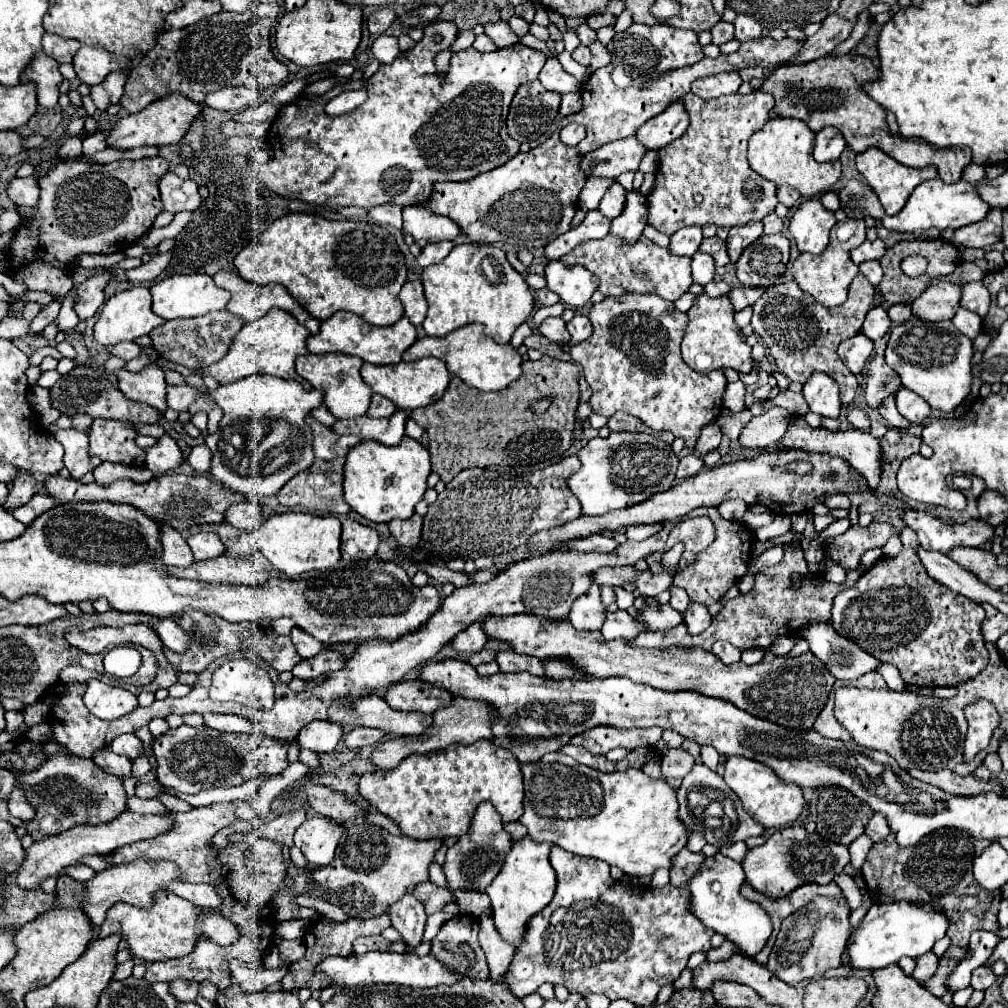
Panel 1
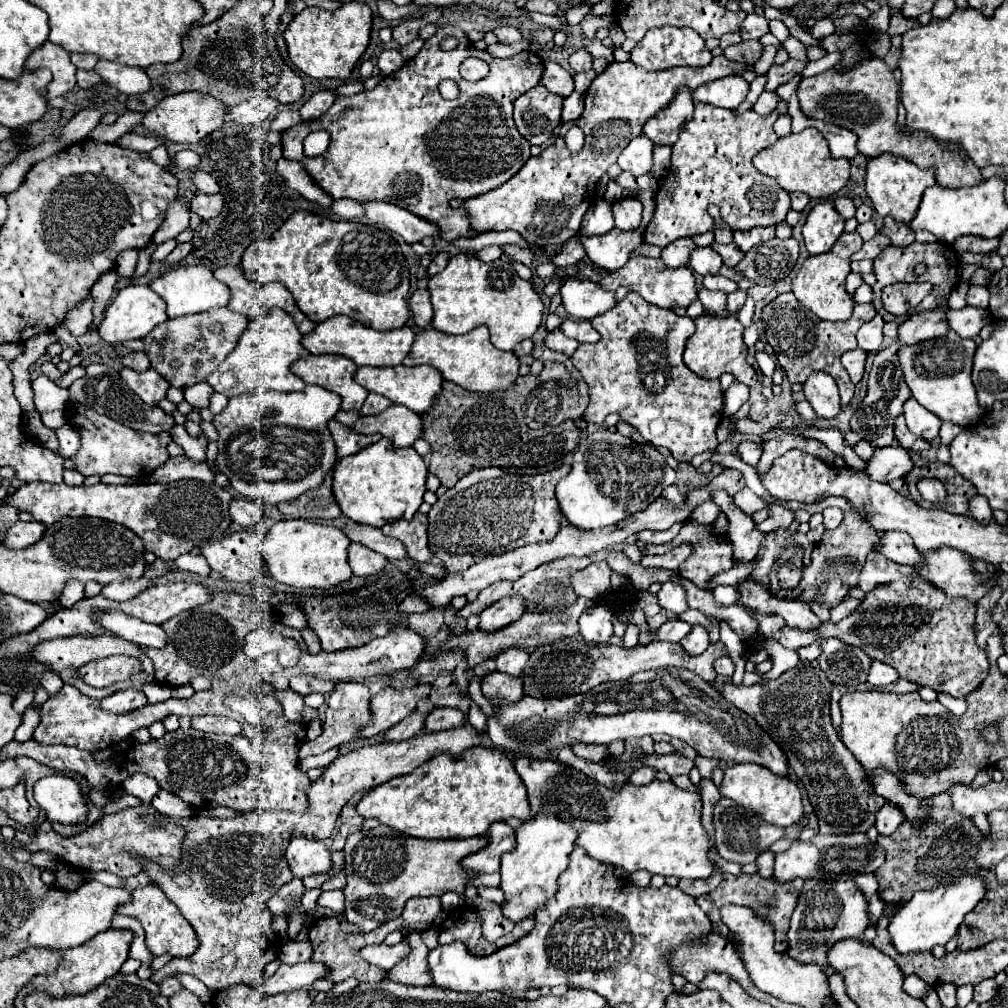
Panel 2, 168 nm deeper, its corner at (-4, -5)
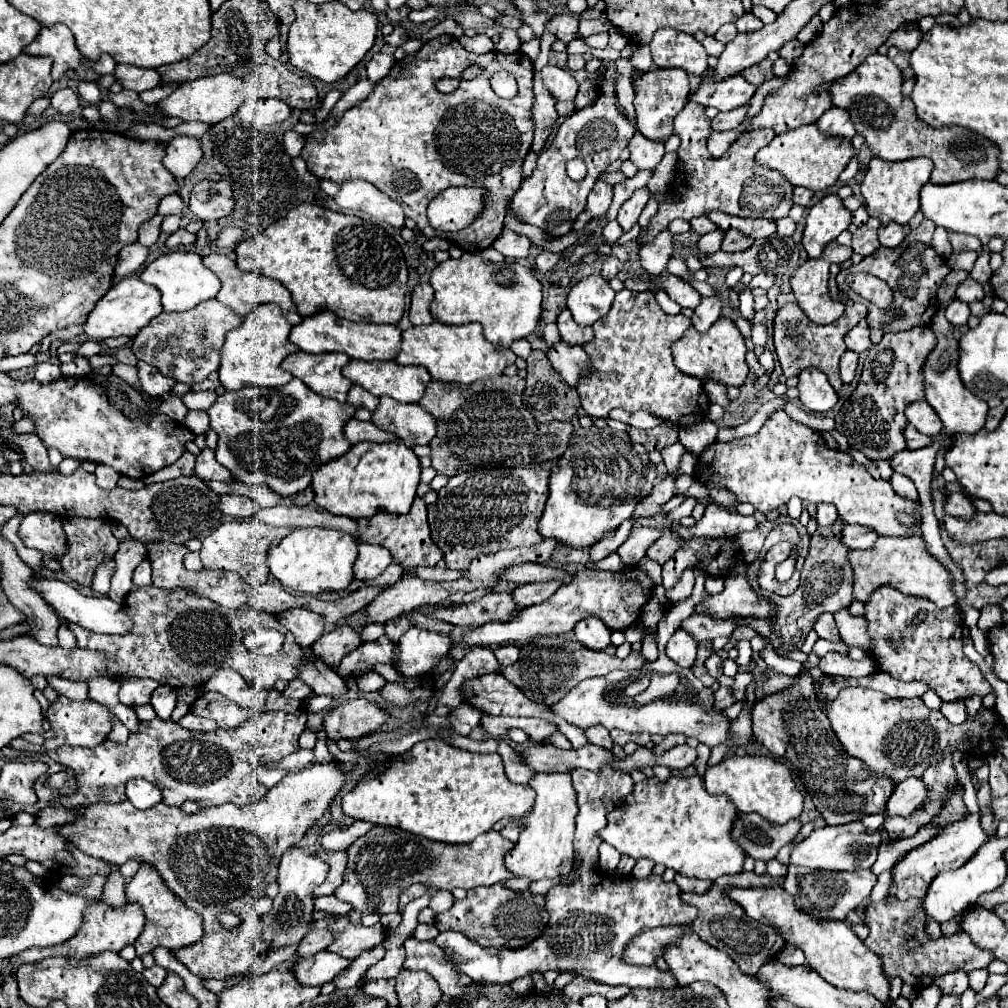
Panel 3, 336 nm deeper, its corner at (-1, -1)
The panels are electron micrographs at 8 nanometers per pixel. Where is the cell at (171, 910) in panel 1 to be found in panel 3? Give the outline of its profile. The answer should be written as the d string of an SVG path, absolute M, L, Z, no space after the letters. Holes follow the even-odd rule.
M141 863L135 877L127 883L125 893L127 893L127 901L137 901L143 907L145 917L147 917L143 933L133 943L135 951L137 951L137 957L141 957L145 953L151 953L155 947L167 947L169 951L177 951L177 949L193 945L193 943L197 943L201 939L201 935L203 935L201 916L195 911L189 911L179 901L179 897L157 875L157 869L151 867L149 863Z

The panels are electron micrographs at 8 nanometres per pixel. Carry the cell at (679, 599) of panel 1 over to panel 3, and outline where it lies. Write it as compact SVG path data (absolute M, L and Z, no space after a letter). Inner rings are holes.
M693 537L683 541L677 553L663 565L663 587L671 589L685 569L701 567L707 572L711 564L711 575L727 577L731 563L735 561L735 541L731 537Z

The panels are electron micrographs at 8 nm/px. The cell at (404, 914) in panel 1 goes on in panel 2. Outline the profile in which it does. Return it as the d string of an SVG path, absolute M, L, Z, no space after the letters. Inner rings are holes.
M408 929L402 931L404 933L404 941L410 945L410 953L408 957L404 957L398 965L394 965L388 971L388 979L392 981L400 981L400 983L408 983L408 985L428 985L428 965L426 965L426 957L428 957L428 947L422 941L422 933L416 929Z

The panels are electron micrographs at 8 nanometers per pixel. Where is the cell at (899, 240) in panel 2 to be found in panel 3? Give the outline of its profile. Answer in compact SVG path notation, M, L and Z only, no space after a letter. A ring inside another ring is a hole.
M889 223L887 227L881 227L879 231L879 241L883 247L899 247L903 243L903 239L909 235L909 225L897 225L897 223Z

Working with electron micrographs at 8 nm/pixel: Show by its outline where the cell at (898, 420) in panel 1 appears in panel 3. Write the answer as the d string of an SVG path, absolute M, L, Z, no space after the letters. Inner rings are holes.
M913 425L905 427L905 439L907 439L907 449L921 449L921 447L927 447L933 443L931 437L919 433Z

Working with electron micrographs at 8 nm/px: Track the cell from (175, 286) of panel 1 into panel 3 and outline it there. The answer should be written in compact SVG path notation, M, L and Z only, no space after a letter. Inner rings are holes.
M173 251L173 253L161 255L159 259L155 259L143 269L141 279L161 291L161 305L163 305L163 311L167 313L187 311L199 305L201 301L213 299L217 295L217 289L221 287L217 275L201 263L201 257L197 253L191 253L191 251Z

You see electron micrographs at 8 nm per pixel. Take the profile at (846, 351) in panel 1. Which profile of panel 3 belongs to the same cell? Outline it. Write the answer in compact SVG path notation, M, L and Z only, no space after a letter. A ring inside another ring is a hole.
M845 351L841 355L841 361L839 361L839 375L841 375L841 381L847 385L853 381L855 377L855 367L857 367L857 353L853 351Z

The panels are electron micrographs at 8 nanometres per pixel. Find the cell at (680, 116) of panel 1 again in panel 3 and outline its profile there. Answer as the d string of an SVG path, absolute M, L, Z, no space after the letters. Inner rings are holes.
M651 69L633 81L633 89L635 89L633 107L639 133L651 141L665 143L673 133L673 117L685 107L689 99L687 73L683 69Z

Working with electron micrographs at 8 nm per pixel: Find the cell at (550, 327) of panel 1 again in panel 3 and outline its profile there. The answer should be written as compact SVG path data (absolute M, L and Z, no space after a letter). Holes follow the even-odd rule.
M563 341L557 343L555 347L551 347L547 351L547 357L549 357L553 369L561 375L561 379L571 389L577 389L577 383L591 371L591 361L585 355L585 351L581 347L569 349L569 345L565 345Z

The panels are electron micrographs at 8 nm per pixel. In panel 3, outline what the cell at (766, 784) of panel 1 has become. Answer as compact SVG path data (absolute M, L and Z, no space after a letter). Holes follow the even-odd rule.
M765 755L725 757L721 763L707 767L703 785L711 795L727 795L741 813L759 813L771 823L787 823L789 819L797 819L803 811L803 795L797 791L789 767Z

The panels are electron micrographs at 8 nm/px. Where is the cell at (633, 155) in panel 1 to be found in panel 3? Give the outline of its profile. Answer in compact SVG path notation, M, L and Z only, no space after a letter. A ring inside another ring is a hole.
M635 133L633 139L629 141L629 149L631 161L637 165L637 169L655 169L665 155L665 143L649 141L639 133Z

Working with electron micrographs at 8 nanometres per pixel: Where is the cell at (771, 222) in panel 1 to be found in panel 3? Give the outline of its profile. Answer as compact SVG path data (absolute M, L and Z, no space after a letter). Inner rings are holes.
M785 217L785 219L777 221L777 235L781 235L781 237L791 237L791 235L795 233L795 227L797 227L797 223L791 221L789 217Z

